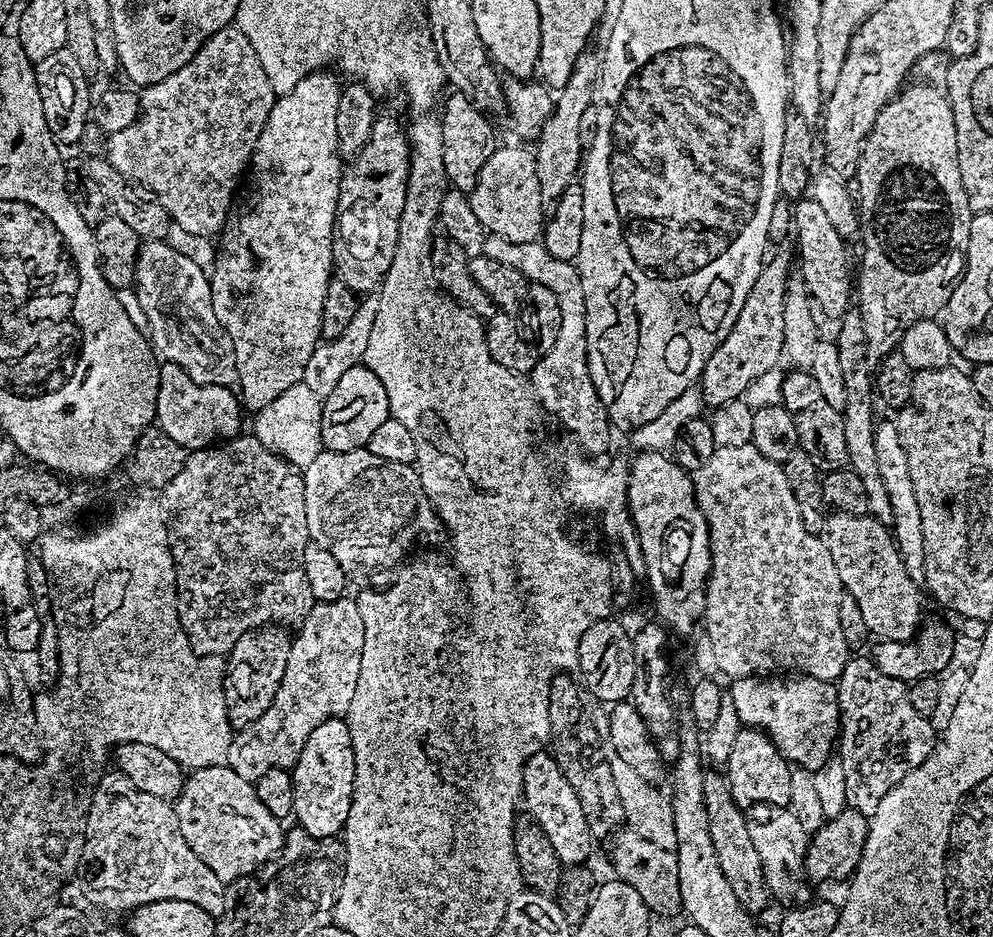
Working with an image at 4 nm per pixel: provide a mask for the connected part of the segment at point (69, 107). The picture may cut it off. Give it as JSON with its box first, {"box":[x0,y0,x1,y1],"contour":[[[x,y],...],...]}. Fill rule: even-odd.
{"box":[34,46,94,145],"contour":[[[65,46],[62,50],[54,50],[42,58],[42,62],[34,65],[36,85],[42,102],[42,114],[46,118],[46,126],[57,145],[79,145],[82,130],[90,122],[90,113],[94,103],[94,92],[88,89],[89,77],[84,75],[82,66],[75,60],[74,54]]]}

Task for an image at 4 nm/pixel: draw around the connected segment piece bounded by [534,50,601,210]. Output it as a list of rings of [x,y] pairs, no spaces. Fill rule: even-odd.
[[[585,50],[582,54],[578,54],[578,62],[574,62],[574,70],[570,78],[566,78],[566,86],[562,86],[555,93],[552,113],[545,118],[534,144],[538,186],[542,194],[542,202],[548,210],[556,205],[562,190],[566,190],[566,186],[574,183],[582,168],[580,127],[582,118],[589,115],[593,107],[594,93],[597,91],[600,78],[601,53],[592,51]]]

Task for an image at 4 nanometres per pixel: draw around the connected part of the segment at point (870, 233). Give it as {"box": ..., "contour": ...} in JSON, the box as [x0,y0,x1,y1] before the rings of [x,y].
{"box":[854,84,974,358],"contour":[[[912,84],[900,89],[878,114],[870,134],[864,140],[864,149],[856,163],[854,183],[858,193],[858,211],[860,214],[860,232],[864,236],[864,257],[860,260],[860,305],[858,311],[864,330],[868,334],[869,345],[874,346],[877,357],[883,358],[899,345],[905,330],[919,320],[931,320],[939,317],[950,302],[950,294],[956,288],[956,281],[964,274],[968,262],[968,243],[970,226],[974,215],[966,190],[962,186],[962,170],[958,166],[958,138],[954,130],[954,114],[943,87],[935,88],[932,84]]]}

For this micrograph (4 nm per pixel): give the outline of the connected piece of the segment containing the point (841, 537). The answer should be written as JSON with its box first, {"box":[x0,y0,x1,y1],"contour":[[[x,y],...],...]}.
{"box":[826,511,922,641],"contour":[[[833,511],[827,517],[828,536],[826,543],[834,558],[834,566],[838,566],[838,578],[844,583],[845,592],[849,592],[858,602],[862,610],[863,621],[866,622],[869,633],[883,640],[911,641],[917,635],[922,624],[920,618],[920,592],[916,589],[917,581],[906,570],[896,548],[896,541],[889,525],[878,522],[873,516],[855,516],[845,512]]]}

